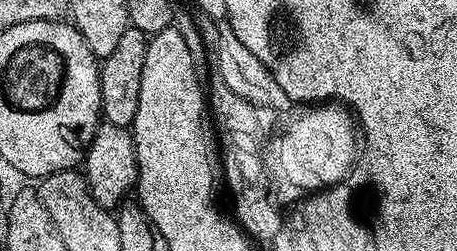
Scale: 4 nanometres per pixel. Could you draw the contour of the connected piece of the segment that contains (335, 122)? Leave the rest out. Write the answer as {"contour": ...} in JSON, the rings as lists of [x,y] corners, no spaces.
{"contour":[[[338,102],[319,103],[299,114],[286,127],[279,145],[279,169],[297,189],[319,191],[342,184],[354,166],[359,151],[354,114]]]}

